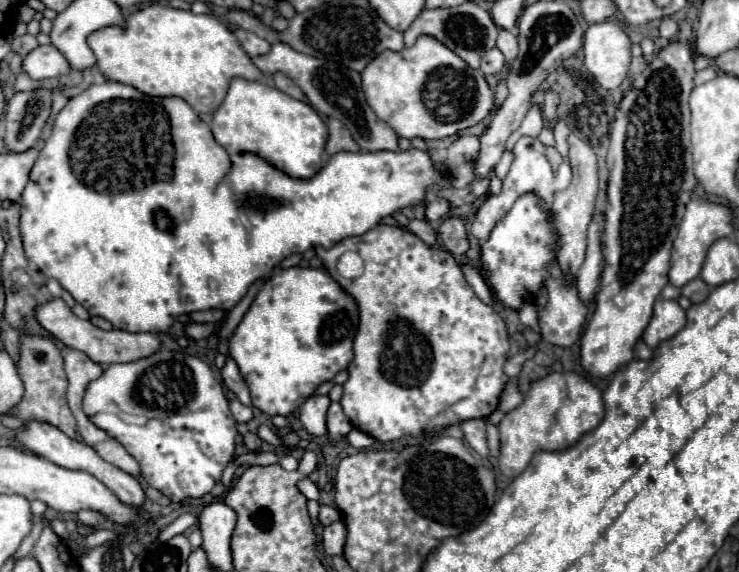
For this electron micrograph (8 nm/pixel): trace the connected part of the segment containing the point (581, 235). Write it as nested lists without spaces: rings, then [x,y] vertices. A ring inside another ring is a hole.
[[[576,134],[568,136],[568,146],[570,146],[570,168],[572,168],[572,182],[566,190],[558,192],[554,196],[554,204],[552,204],[552,212],[554,212],[554,224],[556,224],[556,234],[560,236],[560,244],[556,244],[556,258],[562,266],[562,270],[574,278],[578,268],[584,262],[584,254],[586,254],[586,232],[588,232],[588,224],[592,222],[594,216],[594,202],[596,202],[596,194],[598,194],[598,162],[596,156],[590,148],[590,144],[586,144],[584,140],[580,140]]]

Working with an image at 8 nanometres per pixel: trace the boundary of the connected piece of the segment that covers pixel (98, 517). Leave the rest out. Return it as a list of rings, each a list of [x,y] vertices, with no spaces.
[[[82,510],[82,512],[78,512],[78,522],[84,524],[84,526],[92,526],[92,528],[96,528],[96,526],[102,526],[102,524],[106,522],[106,518],[104,518],[102,514],[98,514],[98,512]]]

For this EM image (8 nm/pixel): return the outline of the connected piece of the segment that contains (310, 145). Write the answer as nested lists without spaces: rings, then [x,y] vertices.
[[[234,78],[222,106],[212,116],[210,128],[216,142],[228,154],[252,152],[292,178],[308,180],[322,168],[328,140],[326,122],[310,104],[292,100],[270,84]]]

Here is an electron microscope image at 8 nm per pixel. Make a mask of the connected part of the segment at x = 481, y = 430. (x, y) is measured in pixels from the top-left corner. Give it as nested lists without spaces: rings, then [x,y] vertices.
[[[466,420],[462,422],[464,440],[484,458],[488,458],[488,442],[486,442],[486,420]]]

